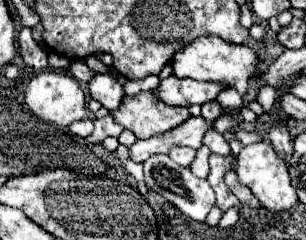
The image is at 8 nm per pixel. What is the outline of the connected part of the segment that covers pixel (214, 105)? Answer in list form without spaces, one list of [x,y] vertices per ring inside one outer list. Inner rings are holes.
[[[213,100],[213,102],[209,102],[209,104],[203,104],[203,106],[201,106],[201,116],[203,116],[207,122],[213,122],[215,118],[219,118],[219,116],[221,116],[221,106],[219,106],[219,102]]]

